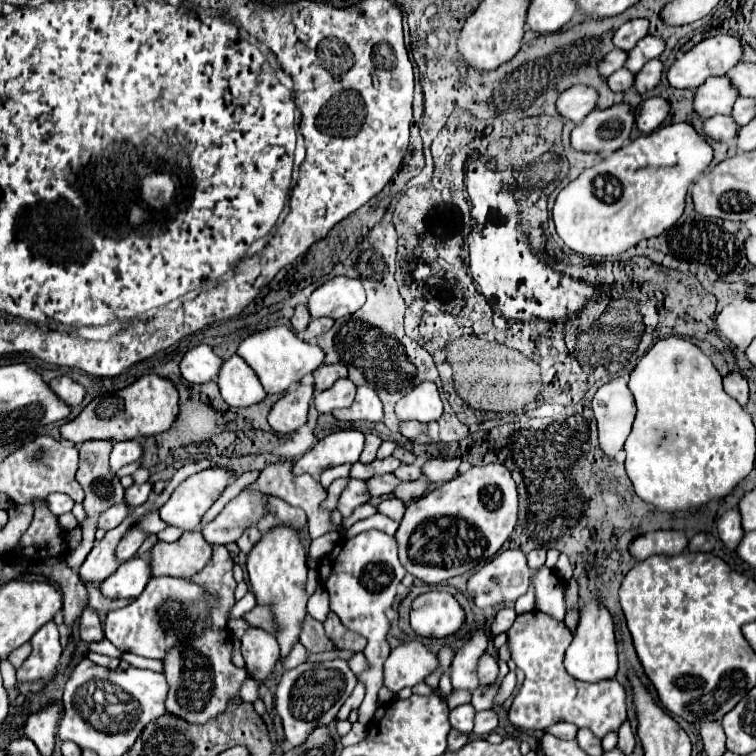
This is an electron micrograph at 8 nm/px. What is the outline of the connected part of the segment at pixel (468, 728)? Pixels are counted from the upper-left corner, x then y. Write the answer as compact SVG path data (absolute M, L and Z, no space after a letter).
M468 703L468 705L460 705L456 709L450 711L450 723L454 729L462 731L462 733L472 733L472 727L474 727L474 707Z

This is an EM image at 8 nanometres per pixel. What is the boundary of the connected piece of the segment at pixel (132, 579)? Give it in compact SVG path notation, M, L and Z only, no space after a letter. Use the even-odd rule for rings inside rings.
M134 557L122 563L116 573L100 583L100 593L108 599L120 597L138 597L150 579L150 561L148 557Z

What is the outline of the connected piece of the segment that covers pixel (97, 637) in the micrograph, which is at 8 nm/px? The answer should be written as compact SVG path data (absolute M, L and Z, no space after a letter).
M86 607L82 617L80 617L80 637L86 641L86 643L92 643L92 641L102 641L104 639L104 629L100 625L100 617L94 609Z

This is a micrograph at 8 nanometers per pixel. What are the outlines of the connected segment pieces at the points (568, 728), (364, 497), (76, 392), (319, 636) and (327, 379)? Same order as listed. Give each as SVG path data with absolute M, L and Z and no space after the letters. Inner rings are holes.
M556 723L556 725L548 727L546 733L552 733L556 737L560 737L560 739L574 739L576 733L578 733L578 727L572 725L572 723Z
M352 479L350 485L344 489L344 493L340 495L338 511L340 511L344 517L350 517L356 507L360 507L360 505L364 505L364 503L368 503L368 501L372 501L372 495L368 493L366 481L356 481L356 479Z
M62 375L62 377L56 377L50 381L50 387L54 389L54 393L64 401L68 403L70 407L76 407L82 403L84 395L86 395L86 389L76 383L74 379L70 379L68 375Z
M310 615L304 619L300 643L302 643L310 653L324 653L324 651L334 651L334 649L336 649L336 645L332 645L332 641L326 637L322 623L316 621L316 619L312 619Z
M320 365L320 369L316 369L314 375L314 387L316 391L324 391L324 389L330 389L334 385L336 379L340 377L348 377L348 371L344 365Z

